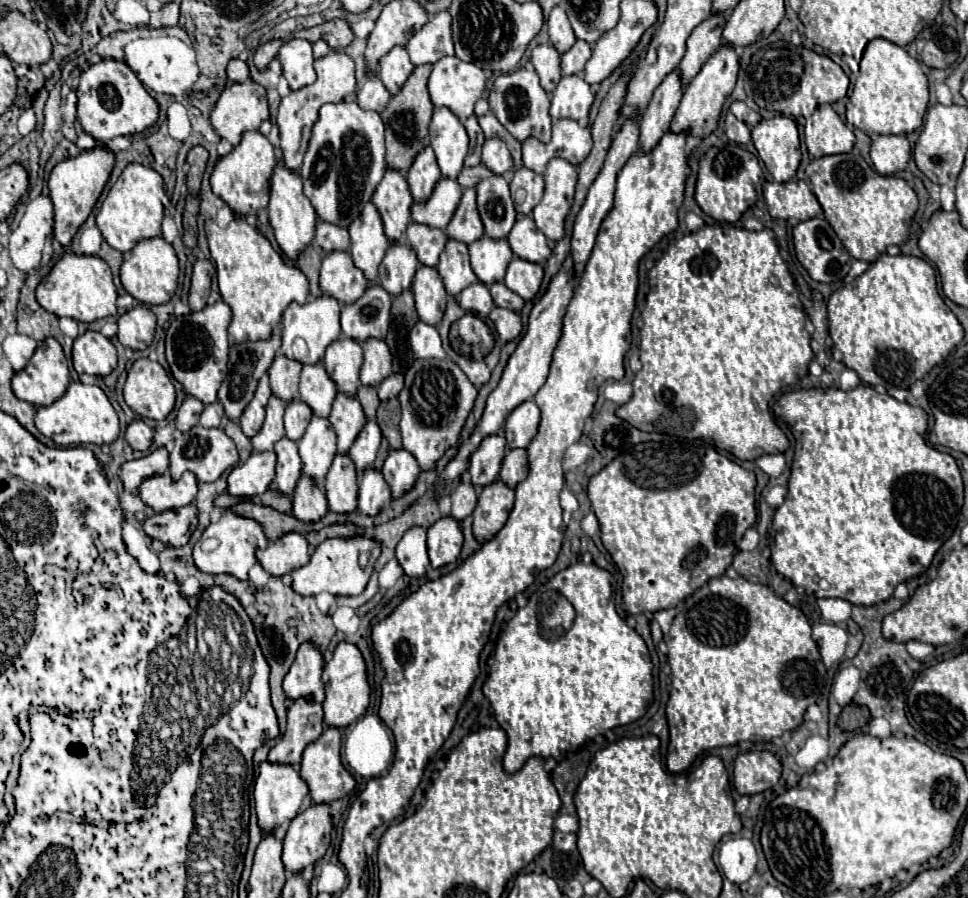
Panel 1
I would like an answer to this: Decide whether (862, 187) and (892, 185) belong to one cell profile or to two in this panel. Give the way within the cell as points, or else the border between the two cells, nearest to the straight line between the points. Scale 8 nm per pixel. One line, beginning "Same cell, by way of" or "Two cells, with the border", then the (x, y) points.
Same cell, by way of (877, 182)

